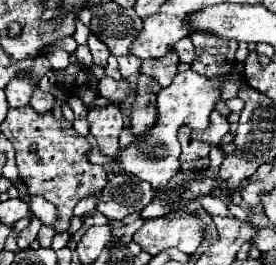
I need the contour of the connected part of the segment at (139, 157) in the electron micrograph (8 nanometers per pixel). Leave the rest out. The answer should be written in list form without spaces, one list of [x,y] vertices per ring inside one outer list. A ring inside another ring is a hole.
[[[194,70],[178,72],[170,86],[162,88],[158,92],[158,122],[156,128],[152,128],[144,138],[134,140],[126,150],[120,150],[116,156],[116,162],[120,162],[120,168],[124,172],[130,172],[138,176],[140,180],[146,180],[152,184],[154,190],[164,188],[168,180],[180,170],[178,156],[180,156],[180,142],[176,138],[176,130],[180,126],[190,126],[194,130],[204,130],[208,126],[208,116],[214,110],[216,102],[220,100],[222,86],[232,78],[232,74],[206,78]]]

